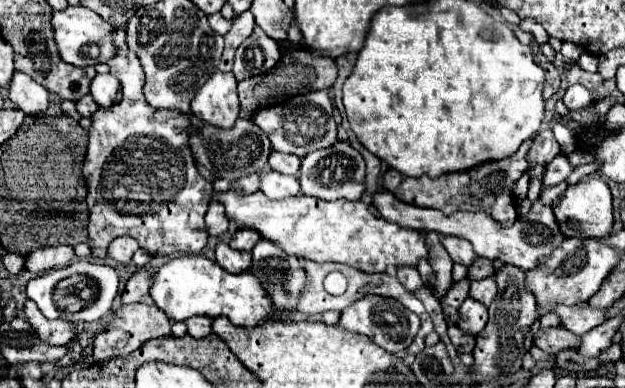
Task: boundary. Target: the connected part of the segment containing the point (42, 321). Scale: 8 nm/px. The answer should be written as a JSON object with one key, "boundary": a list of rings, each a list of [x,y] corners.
{"boundary":[[[28,300],[24,306],[26,320],[30,326],[36,330],[36,334],[46,342],[46,344],[56,344],[56,346],[66,346],[74,338],[74,324],[66,320],[48,320],[38,306]]]}

